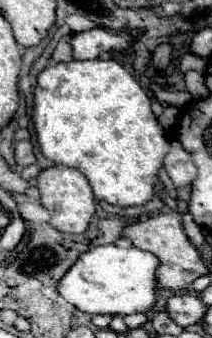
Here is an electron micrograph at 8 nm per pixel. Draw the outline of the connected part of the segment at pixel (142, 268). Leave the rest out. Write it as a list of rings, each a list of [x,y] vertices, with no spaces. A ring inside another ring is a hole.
[[[98,245],[80,255],[80,259],[62,277],[58,291],[66,301],[74,303],[76,309],[90,315],[146,313],[156,303],[158,265],[158,257],[150,251],[142,251],[136,247],[124,249],[118,245]]]

